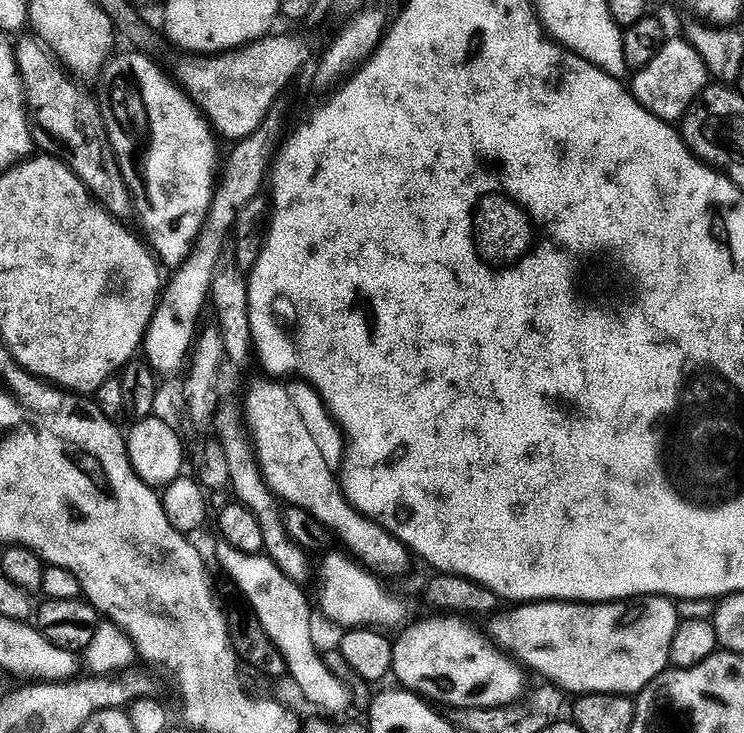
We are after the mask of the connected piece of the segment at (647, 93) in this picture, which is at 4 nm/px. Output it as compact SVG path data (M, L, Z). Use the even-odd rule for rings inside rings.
M668 38L665 39L654 62L650 62L650 66L635 73L631 80L630 91L647 112L657 116L659 120L680 122L687 114L688 107L700 97L700 93L705 88L709 87L710 73L704 59L687 39L672 40L672 38Z

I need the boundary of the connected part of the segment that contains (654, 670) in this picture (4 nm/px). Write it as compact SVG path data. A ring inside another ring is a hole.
M650 596L629 606L624 602L561 602L558 600L545 600L543 602L524 602L508 616L508 629L504 632L503 647L508 649L522 664L525 669L537 672L549 680L549 685L571 694L587 694L590 692L611 692L617 696L631 697L639 694L643 688L654 678L658 678L669 667L670 664L670 642L674 640L676 627L679 626L681 617L676 616L677 605L667 596Z

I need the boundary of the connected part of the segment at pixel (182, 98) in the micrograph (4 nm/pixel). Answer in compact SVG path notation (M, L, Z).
M155 59L136 60L136 71L131 75L140 72L140 76L134 80L135 87L140 88L138 100L143 105L143 115L148 115L148 128L152 131L150 134L151 144L180 144L180 172L176 172L176 186L174 186L174 196L172 194L152 194L152 204L156 204L156 212L152 212L152 233L146 236L147 243L151 251L158 257L159 263L166 266L169 264L172 270L180 269L192 253L196 240L199 238L199 232L211 209L212 195L214 185L218 180L218 164L216 168L216 140L217 133L211 124L208 123L208 117L193 104L192 99L184 93L183 88L176 83L171 75L168 76L155 64Z

